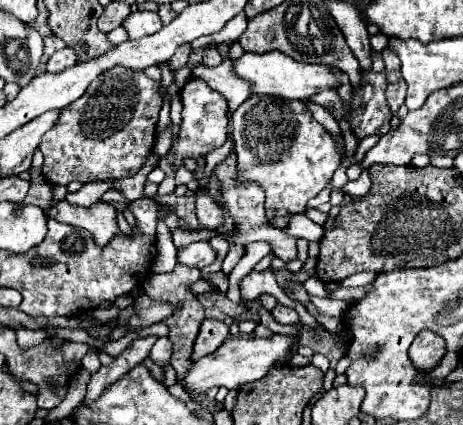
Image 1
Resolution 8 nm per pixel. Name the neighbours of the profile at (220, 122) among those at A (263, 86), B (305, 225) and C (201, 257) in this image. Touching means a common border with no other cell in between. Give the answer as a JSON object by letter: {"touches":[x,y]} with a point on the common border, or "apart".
{"A":"apart","B":"apart","C":"apart"}

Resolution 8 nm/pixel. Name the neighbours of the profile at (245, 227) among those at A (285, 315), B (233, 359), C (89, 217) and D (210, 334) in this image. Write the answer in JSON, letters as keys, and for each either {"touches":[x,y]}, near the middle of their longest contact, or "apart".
{"A":"apart","B":"apart","C":"apart","D":"apart"}

